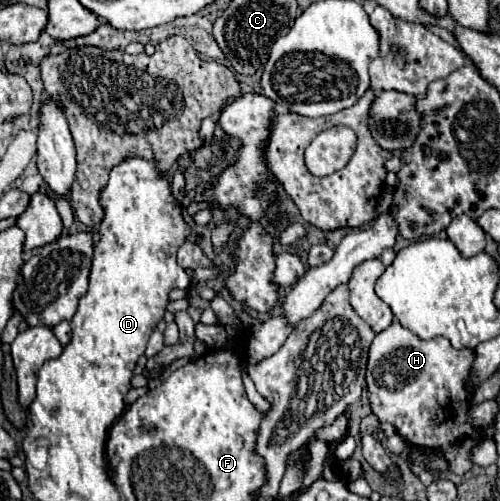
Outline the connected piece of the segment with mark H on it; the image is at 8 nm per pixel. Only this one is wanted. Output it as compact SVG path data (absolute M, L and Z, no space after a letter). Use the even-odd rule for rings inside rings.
M393 320L393 324L387 330L375 336L371 350L369 350L369 364L367 364L365 380L367 380L369 404L371 404L373 414L381 422L391 422L409 444L421 446L425 450L441 452L449 462L449 470L455 474L465 474L473 466L469 462L471 448L481 442L481 432L477 432L473 426L465 422L467 408L471 404L471 392L467 388L467 378L469 378L473 358L475 358L473 350L469 348L455 350L451 348L449 340L445 340L443 336L421 340L413 336L407 328L403 328L397 320Z

